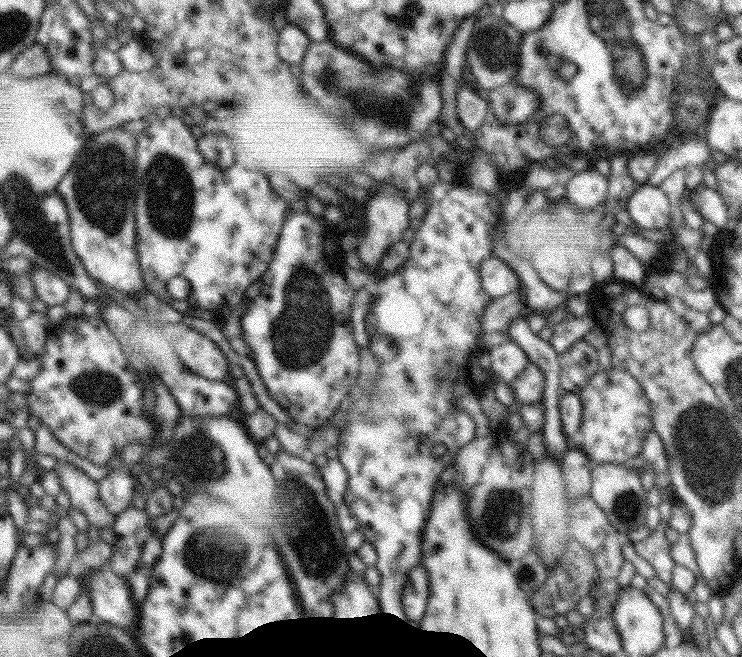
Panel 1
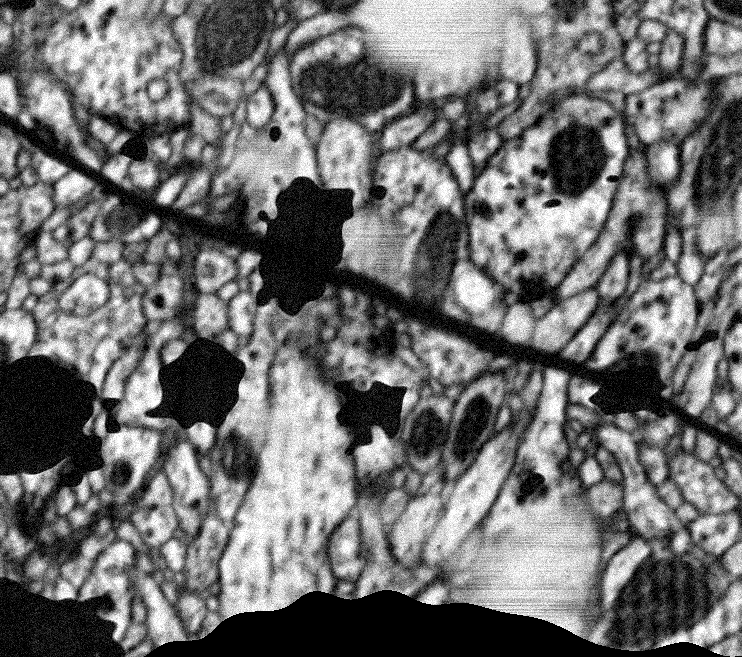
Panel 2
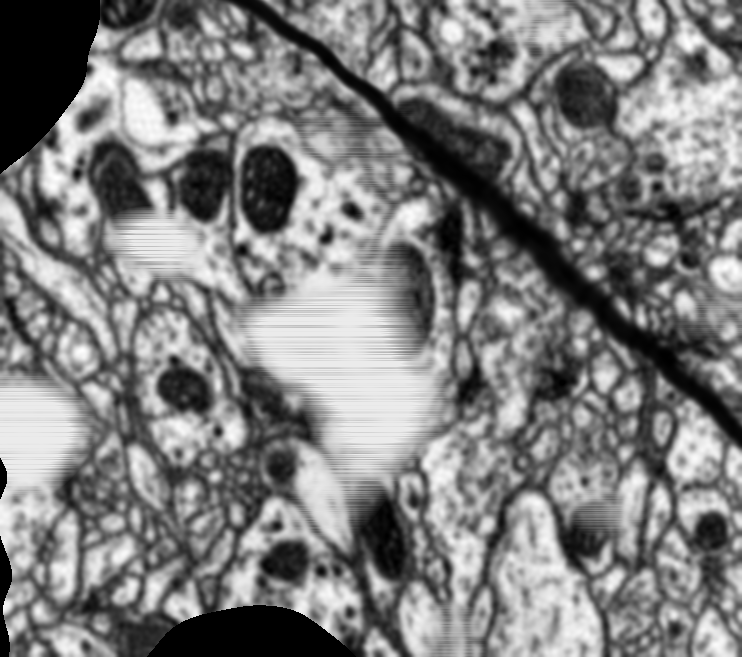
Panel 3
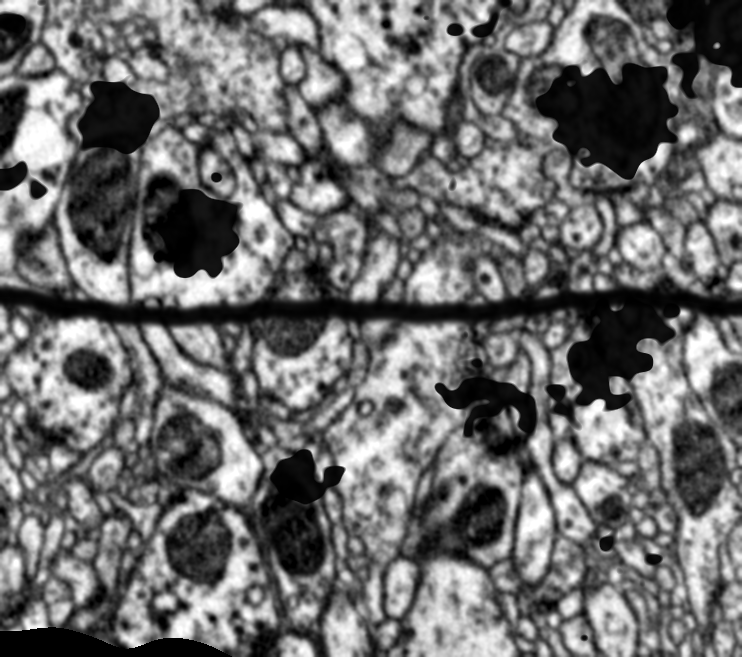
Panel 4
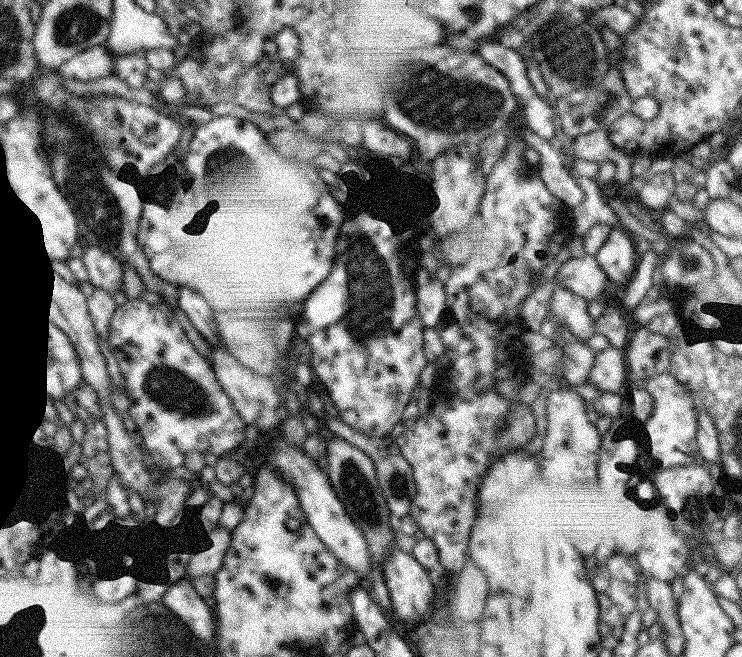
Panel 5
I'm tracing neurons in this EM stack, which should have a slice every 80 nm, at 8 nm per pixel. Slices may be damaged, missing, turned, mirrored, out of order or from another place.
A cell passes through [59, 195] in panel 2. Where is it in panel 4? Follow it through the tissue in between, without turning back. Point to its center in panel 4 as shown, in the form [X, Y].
[639, 246]

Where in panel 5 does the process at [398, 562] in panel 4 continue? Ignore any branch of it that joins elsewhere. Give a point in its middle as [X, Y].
[469, 593]

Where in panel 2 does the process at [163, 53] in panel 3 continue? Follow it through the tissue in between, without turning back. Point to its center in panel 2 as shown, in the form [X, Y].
[721, 39]

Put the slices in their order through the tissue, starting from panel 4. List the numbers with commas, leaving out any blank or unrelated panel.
4, 1, 3, 5, 2

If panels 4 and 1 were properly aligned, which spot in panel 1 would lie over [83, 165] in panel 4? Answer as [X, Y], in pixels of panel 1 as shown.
[86, 153]

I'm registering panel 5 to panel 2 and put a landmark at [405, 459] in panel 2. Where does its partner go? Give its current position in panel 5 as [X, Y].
[414, 509]

